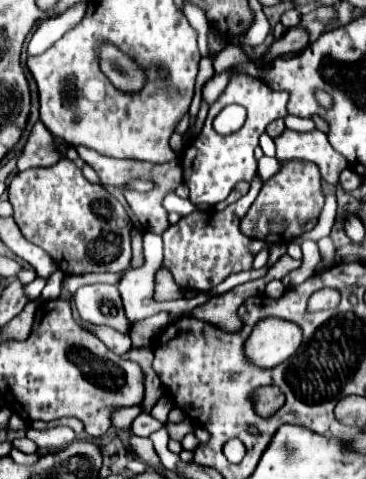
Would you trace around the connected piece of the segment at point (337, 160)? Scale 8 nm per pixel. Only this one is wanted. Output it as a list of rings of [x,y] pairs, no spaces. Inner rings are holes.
[[[286,129],[274,139],[274,143],[278,159],[312,161],[320,167],[322,179],[330,185],[336,185],[340,173],[348,167],[348,161],[334,151],[334,147],[328,143],[328,137],[318,129],[312,133],[296,133]]]

